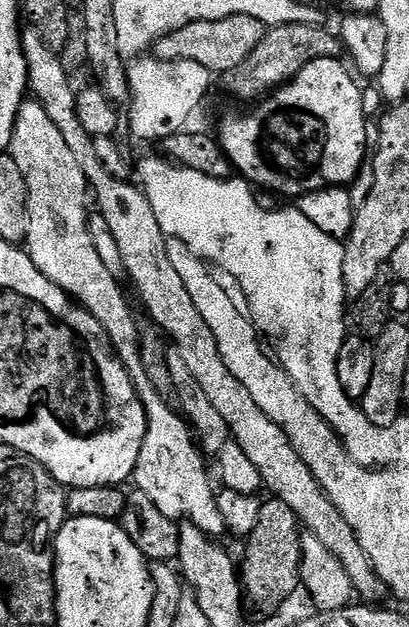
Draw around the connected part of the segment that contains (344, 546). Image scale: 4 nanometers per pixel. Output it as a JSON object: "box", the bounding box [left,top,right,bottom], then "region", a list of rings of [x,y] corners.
{"box":[21,28,387,604],"region":[[[32,28],[26,29],[22,33],[21,47],[29,68],[29,90],[32,97],[47,112],[47,116],[51,116],[51,121],[55,123],[55,128],[59,128],[67,148],[71,148],[79,168],[83,168],[83,176],[89,181],[89,189],[95,199],[96,209],[103,216],[103,220],[107,220],[107,225],[110,226],[111,232],[115,235],[115,241],[119,243],[119,252],[123,255],[123,268],[128,281],[133,281],[133,286],[137,289],[142,304],[149,309],[148,317],[164,332],[172,349],[177,350],[179,356],[183,356],[183,361],[186,362],[188,370],[191,371],[191,376],[195,376],[199,388],[203,388],[203,393],[211,399],[212,406],[223,415],[223,421],[227,423],[229,429],[230,439],[237,442],[239,448],[243,448],[244,454],[251,459],[251,464],[255,464],[255,468],[259,468],[262,487],[266,491],[270,490],[268,493],[272,497],[283,500],[283,504],[287,504],[287,508],[291,508],[291,512],[297,514],[297,519],[301,521],[302,527],[308,533],[314,534],[330,550],[331,556],[335,556],[335,560],[339,560],[339,564],[343,564],[347,576],[351,576],[351,584],[356,597],[369,604],[376,603],[376,598],[384,596],[387,583],[373,571],[371,560],[367,556],[367,552],[363,552],[363,544],[359,544],[351,524],[347,524],[347,520],[343,520],[339,508],[335,508],[335,504],[327,496],[327,492],[319,484],[319,480],[315,480],[311,468],[307,468],[307,464],[303,464],[303,456],[299,456],[299,452],[295,452],[287,432],[283,432],[283,428],[279,428],[279,424],[275,424],[275,420],[271,420],[271,416],[267,416],[267,412],[263,412],[263,408],[259,408],[259,404],[255,404],[255,400],[251,400],[251,392],[247,392],[247,388],[243,388],[243,384],[239,384],[239,380],[235,380],[235,376],[231,376],[231,368],[227,368],[227,364],[219,352],[215,332],[211,332],[211,328],[207,328],[207,320],[203,320],[203,316],[199,316],[199,308],[195,308],[195,300],[191,300],[191,292],[187,292],[187,284],[183,284],[179,272],[175,272],[175,264],[171,264],[171,256],[167,252],[167,244],[165,243],[165,233],[163,228],[159,228],[159,220],[155,220],[155,208],[151,208],[151,203],[140,185],[111,176],[111,172],[107,172],[107,168],[103,168],[103,160],[99,160],[99,155],[95,152],[94,138],[89,135],[87,128],[83,126],[79,118],[77,111],[78,91],[73,90],[74,79],[64,70],[60,53],[51,49],[45,43],[44,36]]]}

